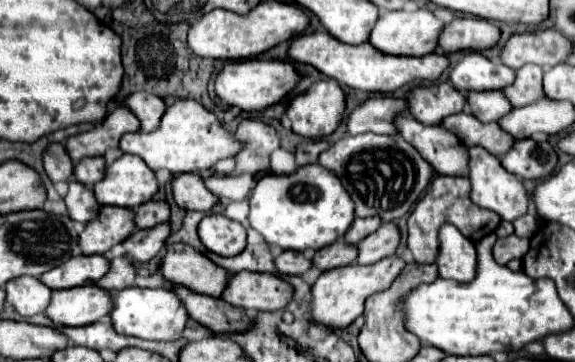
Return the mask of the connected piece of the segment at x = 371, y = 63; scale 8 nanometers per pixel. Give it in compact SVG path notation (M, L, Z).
M312 32L312 34L296 36L290 44L290 56L296 62L318 68L322 74L334 78L336 82L348 88L362 90L362 92L380 92L380 94L392 94L404 86L414 86L414 84L420 84L420 86L434 84L450 64L450 58L444 54L428 54L420 58L392 56L376 50L368 42L360 46L344 44L328 32Z

